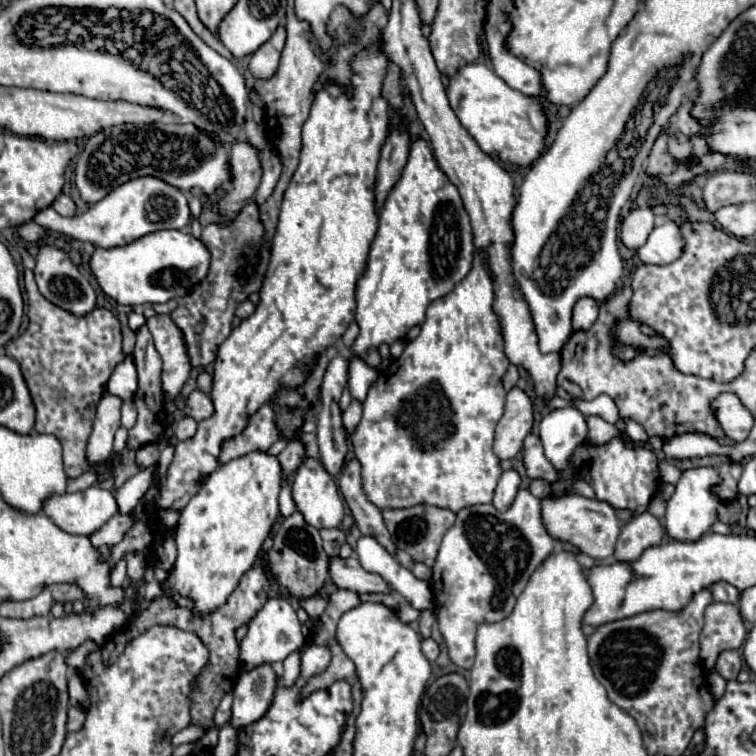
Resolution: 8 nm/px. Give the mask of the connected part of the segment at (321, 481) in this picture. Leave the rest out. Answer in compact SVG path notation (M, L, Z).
M306 458L298 466L292 484L292 496L296 508L304 520L314 528L340 526L344 518L342 498L332 476L324 470L318 458Z

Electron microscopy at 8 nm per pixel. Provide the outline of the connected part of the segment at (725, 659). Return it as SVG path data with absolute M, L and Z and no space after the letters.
M726 650L716 660L716 672L724 680L736 680L740 668L742 668L742 656L738 650Z

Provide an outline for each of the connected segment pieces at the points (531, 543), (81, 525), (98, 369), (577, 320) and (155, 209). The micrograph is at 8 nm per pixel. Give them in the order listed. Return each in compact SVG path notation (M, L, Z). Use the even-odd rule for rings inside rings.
M520 490L506 512L498 512L492 504L476 504L456 514L454 526L442 538L430 578L438 630L454 664L472 668L476 628L504 620L514 610L530 576L554 550L554 540L542 528L540 500L528 490Z
M98 484L84 492L52 496L44 504L44 514L52 518L58 528L76 536L94 534L116 512L118 504L114 494Z
M32 270L24 272L24 288L28 294L28 328L24 334L20 334L18 338L10 340L4 350L8 356L12 356L20 368L22 368L22 376L28 384L34 408L36 408L36 432L44 432L44 434L54 434L64 450L64 462L66 462L66 474L68 478L76 478L84 472L96 472L98 482L106 480L112 476L114 466L120 460L120 454L110 454L106 458L106 462L102 464L90 464L90 460L86 460L86 440L90 436L90 428L92 428L92 420L94 420L94 412L98 406L98 400L104 396L104 386L112 374L112 370L126 358L126 354L122 352L122 330L120 330L120 320L116 314L112 314L106 308L96 306L94 312L88 312L86 316L74 316L72 312L66 312L64 308L58 308L56 304L48 302L36 288L34 282L34 274Z
M580 298L572 310L572 328L590 328L598 318L598 306L592 298Z
M144 176L130 180L122 186L118 186L114 192L110 192L104 200L90 206L88 212L82 216L64 218L54 212L54 208L44 208L34 216L34 222L42 228L72 236L80 242L90 242L98 248L114 248L114 246L126 246L140 236L146 236L150 232L166 230L166 228L184 228L190 222L190 208L186 194L154 176Z

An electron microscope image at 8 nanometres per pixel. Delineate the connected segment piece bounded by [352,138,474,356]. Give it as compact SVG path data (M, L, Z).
M422 138L412 142L408 152L408 162L402 168L400 180L390 190L382 210L380 210L380 228L370 248L368 268L356 288L356 322L360 326L360 336L352 346L352 354L364 356L370 346L378 348L382 342L392 344L406 336L412 326L420 326L426 318L426 308L430 300L446 296L472 268L472 240L470 218L464 210L458 188L448 180L440 170L430 144Z

